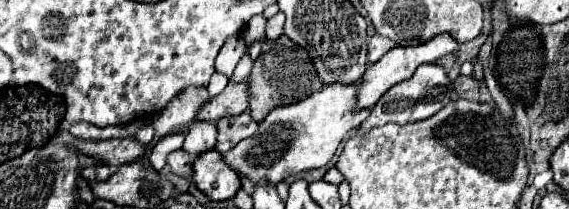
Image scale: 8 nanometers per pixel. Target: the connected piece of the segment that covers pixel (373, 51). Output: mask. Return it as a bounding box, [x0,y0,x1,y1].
[367,34,397,64]

